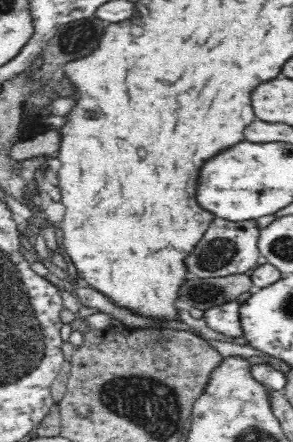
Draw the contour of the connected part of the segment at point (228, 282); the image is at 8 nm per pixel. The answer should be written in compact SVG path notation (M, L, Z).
M248 273L213 278L189 277L180 286L177 302L179 308L198 308L206 311L235 299L243 292L253 291Z

